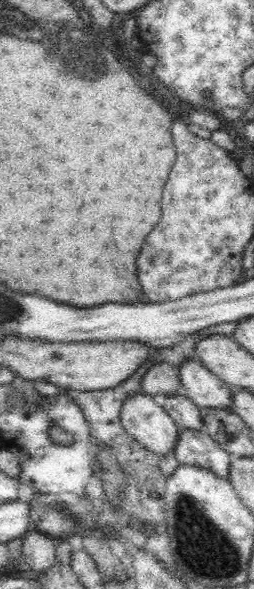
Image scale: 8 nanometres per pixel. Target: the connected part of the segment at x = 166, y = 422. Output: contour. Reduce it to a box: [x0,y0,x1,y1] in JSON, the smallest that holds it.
[119,392,179,458]

